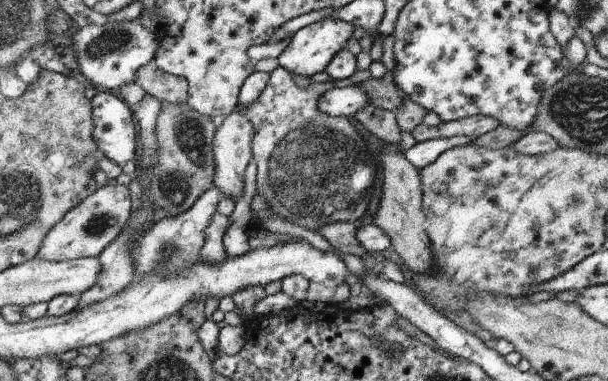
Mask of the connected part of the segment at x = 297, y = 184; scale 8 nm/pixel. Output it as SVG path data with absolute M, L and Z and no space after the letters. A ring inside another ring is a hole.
M282 67L270 73L267 87L253 104L243 113L253 124L252 158L258 170L256 175L257 194L261 194L273 214L283 216L291 224L300 225L309 231L316 231L334 220L348 220L354 223L355 218L364 216L361 200L367 200L367 192L374 188L377 174L377 163L368 148L363 134L356 129L356 123L349 117L329 117L317 108L319 100L327 90L335 88L333 80L317 82L299 88L291 74Z

